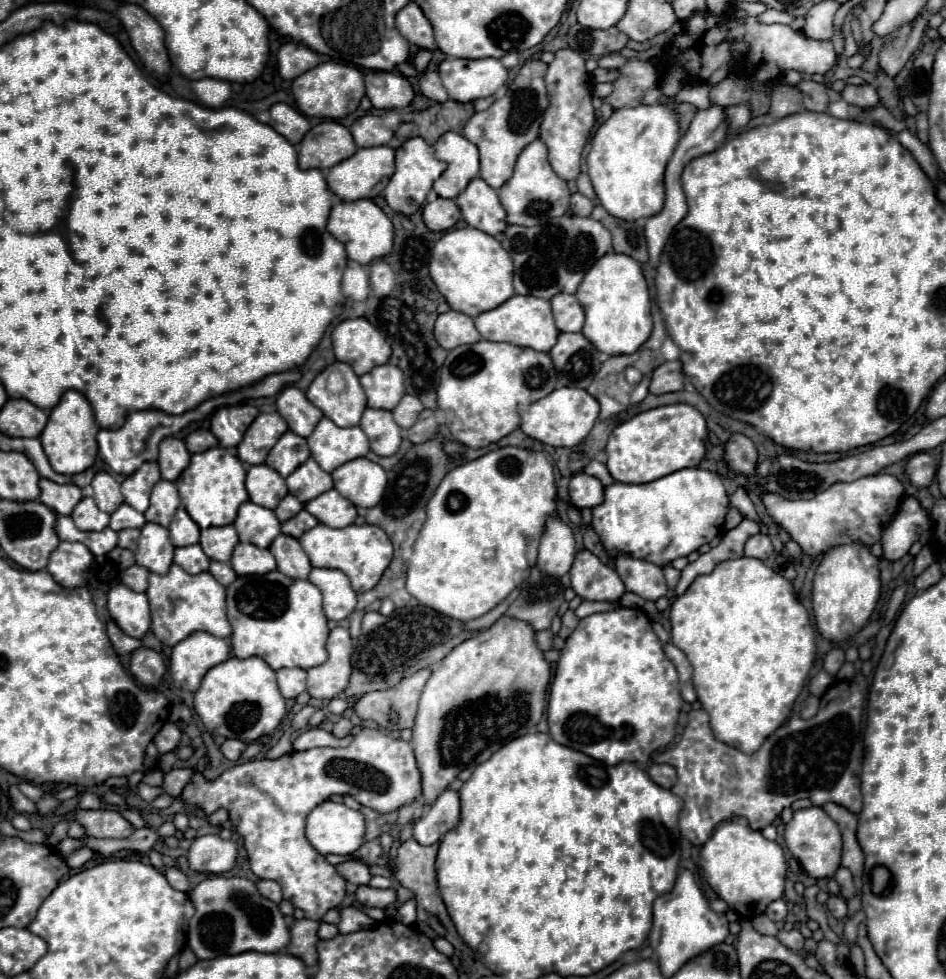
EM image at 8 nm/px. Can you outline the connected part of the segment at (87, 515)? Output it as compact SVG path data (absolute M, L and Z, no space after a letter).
M83 498L71 512L71 518L79 530L103 530L109 524L109 514L101 512L93 498Z

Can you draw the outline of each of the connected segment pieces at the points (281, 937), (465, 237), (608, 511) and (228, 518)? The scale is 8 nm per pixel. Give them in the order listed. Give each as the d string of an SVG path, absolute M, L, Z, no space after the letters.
M213 876L199 882L189 892L195 914L189 922L187 946L199 960L211 960L225 954L241 952L279 952L291 942L289 926L279 910L279 904L261 896L257 884L249 878Z
M471 226L445 232L437 240L429 272L437 290L445 296L449 306L457 312L469 314L471 318L497 308L515 294L513 260L509 258L509 252L501 246L499 240Z
M685 468L647 484L615 482L607 486L603 504L593 508L591 526L607 552L621 552L665 566L709 544L723 528L727 508L729 496L719 474L703 468Z
M221 446L191 456L191 464L185 468L185 472L177 478L175 484L183 508L199 524L199 528L227 526L235 520L239 506L249 500L249 494L245 490L245 474L245 464Z

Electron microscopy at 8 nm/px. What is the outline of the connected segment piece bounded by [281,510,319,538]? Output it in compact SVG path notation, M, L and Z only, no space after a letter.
M301 510L297 516L293 516L289 522L283 522L281 524L281 532L283 534L289 534L293 538L299 538L303 532L311 530L313 526L317 526L317 518L313 518L307 510Z

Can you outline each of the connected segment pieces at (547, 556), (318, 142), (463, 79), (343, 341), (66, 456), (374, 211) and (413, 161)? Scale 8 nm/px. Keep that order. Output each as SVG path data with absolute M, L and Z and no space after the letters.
M551 514L545 522L537 566L549 576L559 578L571 570L575 552L575 536L571 526L565 524L557 514Z
M333 120L321 122L305 134L299 144L299 166L309 168L331 168L337 162L353 156L357 150L351 132Z
M447 58L439 64L439 74L449 98L457 102L495 96L495 92L509 80L507 68L497 58Z
M365 318L343 320L335 326L331 340L335 358L347 362L357 376L367 374L373 366L387 364L391 356L391 346L383 334Z
M67 390L61 398L61 402L51 410L49 414L49 422L45 426L45 430L41 432L41 446L51 462L51 468L57 474L65 474L65 476L73 476L79 474L83 470L87 470L97 456L97 436L99 432L99 424L95 422L93 410L87 402L87 398L77 392L77 390Z
M359 198L357 202L339 202L333 206L327 220L327 230L345 244L351 260L359 264L369 264L375 258L383 258L393 248L393 224L389 216L369 198Z
M411 138L411 140L407 140L407 142L397 150L395 164L397 164L395 174L391 176L389 184L385 186L383 196L385 196L385 202L389 204L391 210L409 216L409 214L417 212L417 210L423 206L423 202L425 202L425 198L427 198L433 182L443 174L445 162L441 162L441 160L435 158L433 146L429 146L423 138Z

